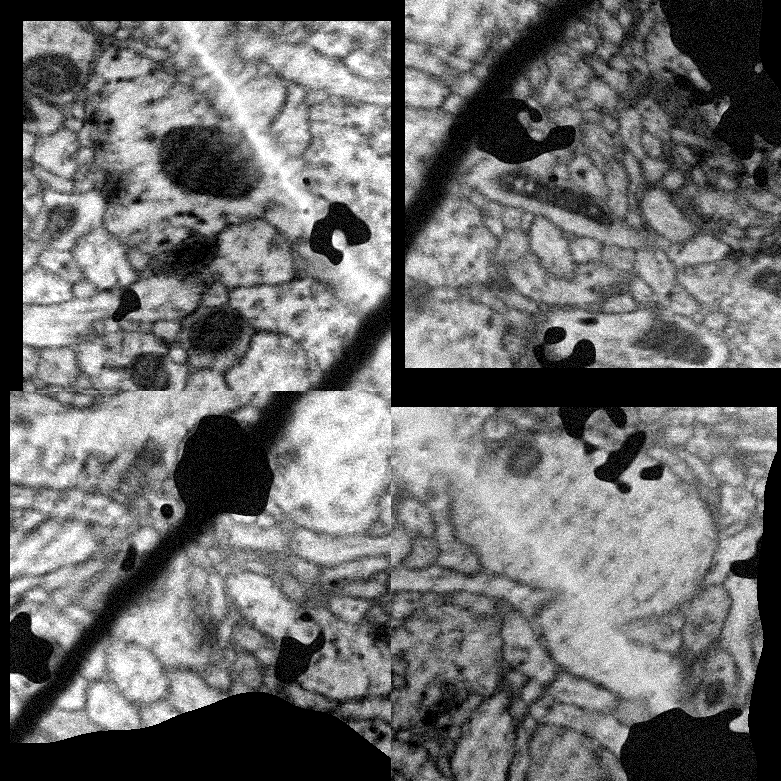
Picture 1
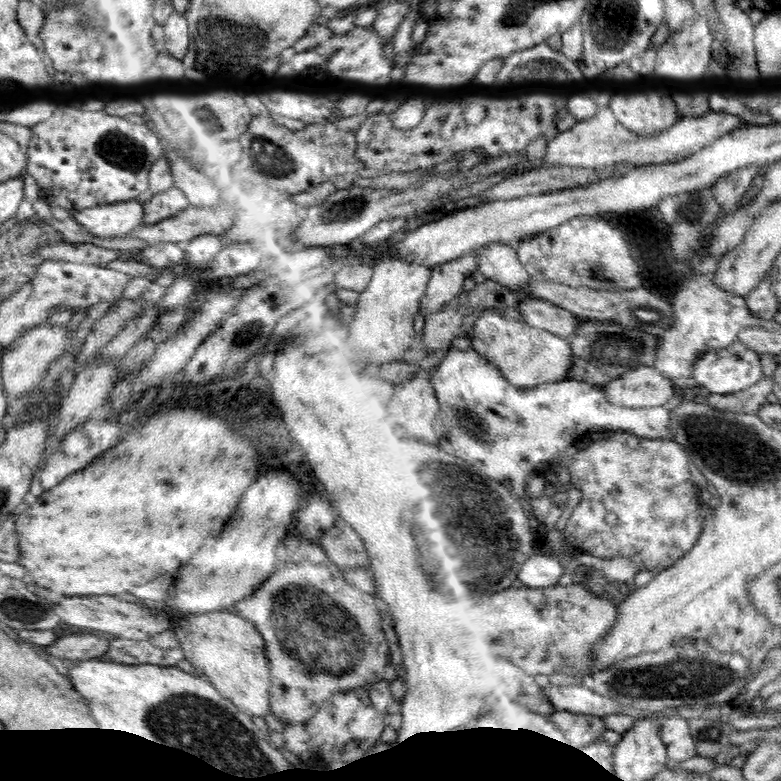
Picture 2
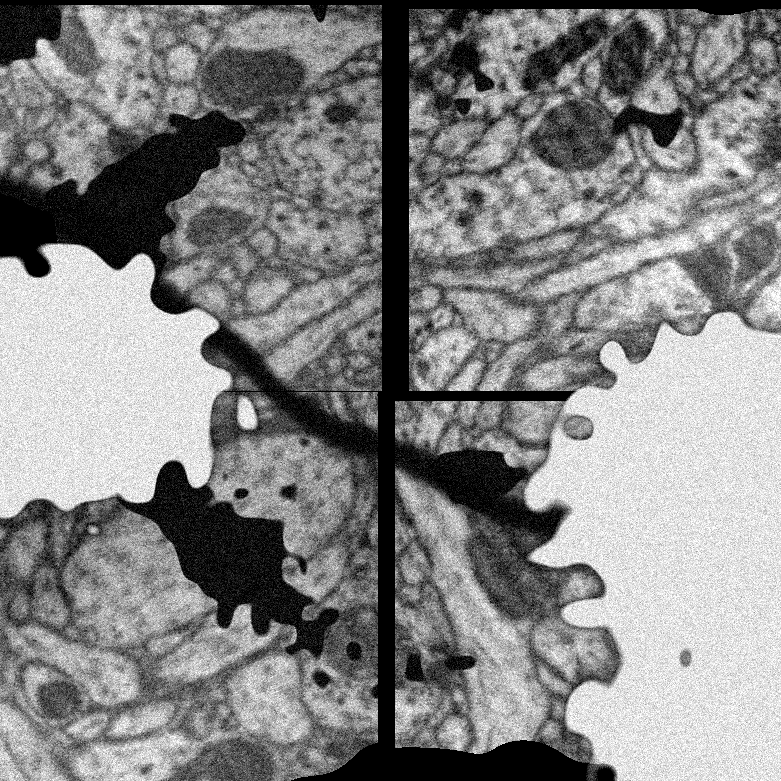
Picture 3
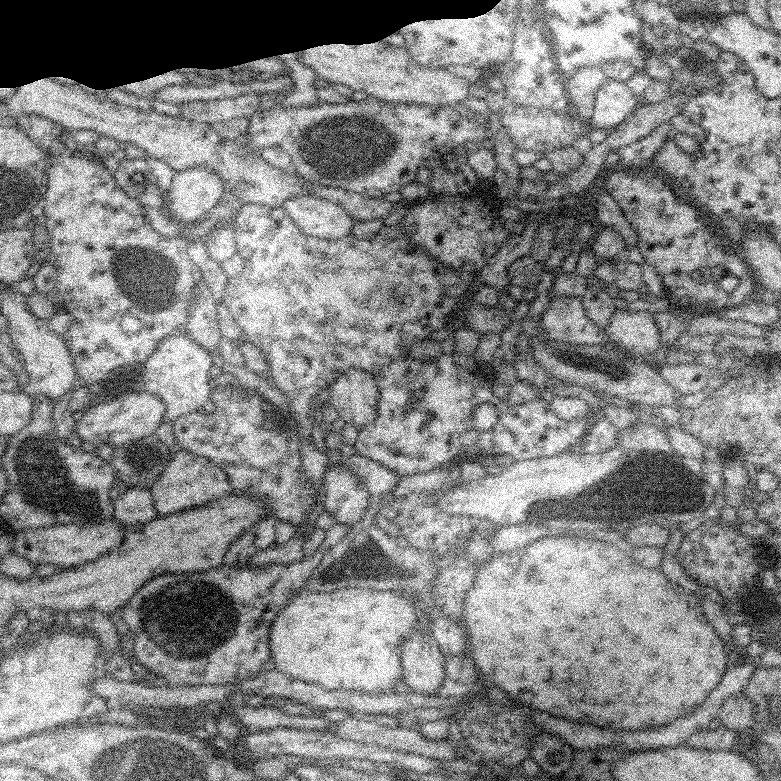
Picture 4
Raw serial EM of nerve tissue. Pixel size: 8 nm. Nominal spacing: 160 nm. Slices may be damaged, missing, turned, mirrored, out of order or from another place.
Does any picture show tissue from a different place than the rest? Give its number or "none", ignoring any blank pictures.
none

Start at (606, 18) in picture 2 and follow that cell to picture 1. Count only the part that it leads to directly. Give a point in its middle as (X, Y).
(291, 128)

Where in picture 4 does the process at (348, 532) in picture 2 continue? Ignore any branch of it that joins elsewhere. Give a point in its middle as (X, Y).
(423, 664)

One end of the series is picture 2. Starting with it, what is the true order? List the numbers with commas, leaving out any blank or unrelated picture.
2, 3, 1, 4

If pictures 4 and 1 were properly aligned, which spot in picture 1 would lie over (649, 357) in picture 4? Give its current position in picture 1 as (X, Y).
(659, 222)

